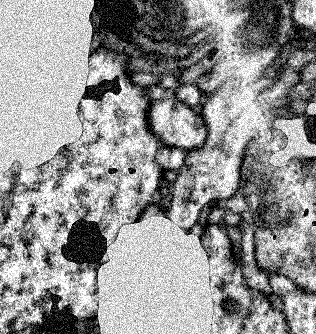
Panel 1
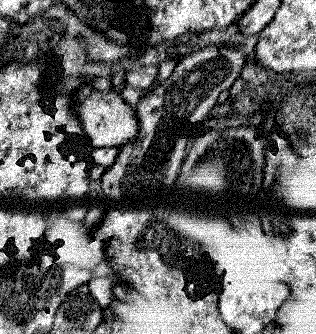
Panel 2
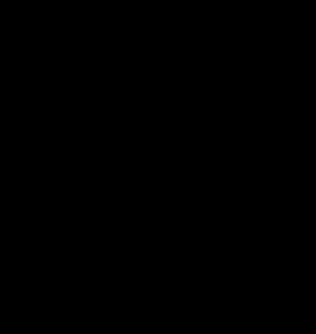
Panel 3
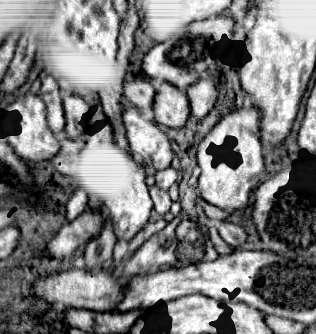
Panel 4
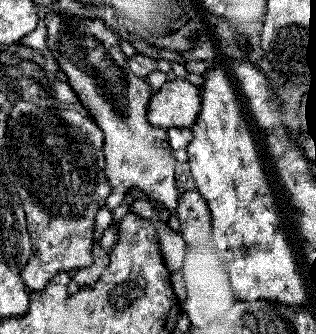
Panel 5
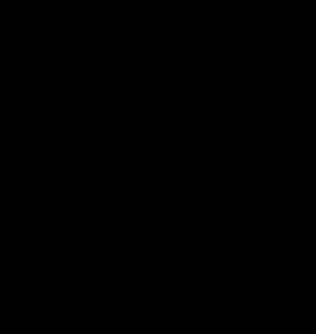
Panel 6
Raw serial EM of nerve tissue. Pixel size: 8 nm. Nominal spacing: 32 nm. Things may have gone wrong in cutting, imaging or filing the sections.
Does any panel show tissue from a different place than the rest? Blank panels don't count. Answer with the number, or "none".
4

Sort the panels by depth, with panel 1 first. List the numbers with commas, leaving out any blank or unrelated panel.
1, 5, 2

